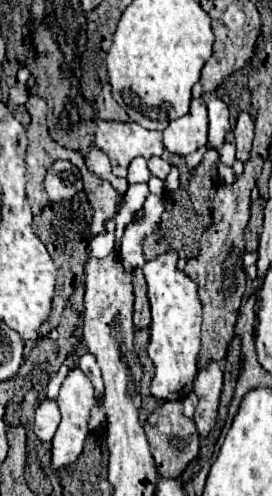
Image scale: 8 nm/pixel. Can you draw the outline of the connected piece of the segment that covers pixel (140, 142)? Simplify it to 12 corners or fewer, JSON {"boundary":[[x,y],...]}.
{"boundary":[[97,120],[95,146],[111,166],[163,154],[163,134]]}

